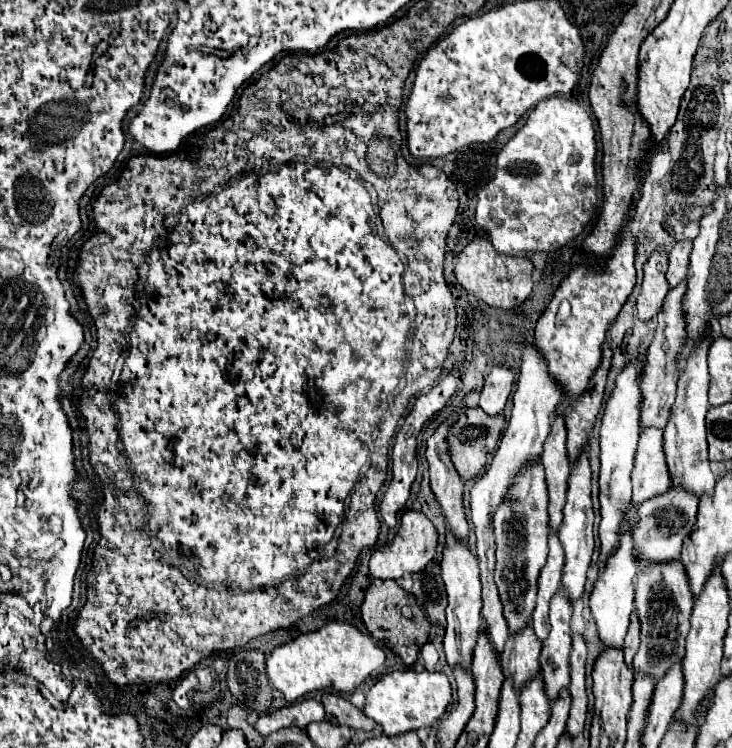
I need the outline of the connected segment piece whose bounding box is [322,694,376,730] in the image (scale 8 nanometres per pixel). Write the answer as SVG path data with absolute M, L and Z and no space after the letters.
M324 694L322 704L326 708L326 720L334 724L344 724L354 730L374 730L376 722L368 718L362 710L354 708L346 698L338 694Z

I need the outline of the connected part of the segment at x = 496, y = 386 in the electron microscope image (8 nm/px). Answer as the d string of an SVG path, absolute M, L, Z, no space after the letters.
M504 366L492 368L492 372L484 380L484 388L480 390L480 408L490 416L500 414L508 402L512 384L514 384L512 370Z

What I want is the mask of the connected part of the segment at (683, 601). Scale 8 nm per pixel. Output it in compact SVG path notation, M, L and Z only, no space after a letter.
M680 560L646 564L640 568L636 582L636 610L642 622L642 644L632 664L634 670L654 674L658 680L672 664L684 656L684 640L688 634L688 618L692 614L692 606L694 594Z

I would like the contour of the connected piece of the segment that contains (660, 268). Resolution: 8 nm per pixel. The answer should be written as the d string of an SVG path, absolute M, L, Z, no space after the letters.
M652 254L644 264L642 292L636 300L636 316L644 322L652 320L658 314L666 298L666 292L670 290L666 282L666 266L668 266L666 254Z

